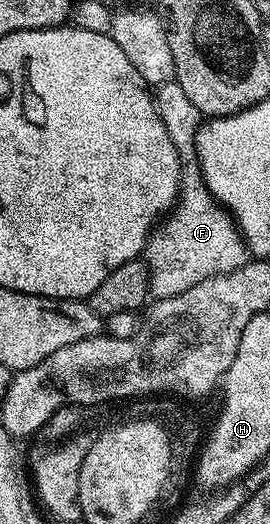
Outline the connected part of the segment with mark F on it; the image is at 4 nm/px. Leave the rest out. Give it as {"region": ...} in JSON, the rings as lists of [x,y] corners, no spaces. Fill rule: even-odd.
{"region":[[[176,80],[165,82],[158,86],[154,92],[157,111],[167,129],[168,136],[172,139],[172,144],[177,148],[179,158],[184,161],[181,184],[178,189],[178,199],[174,203],[173,209],[163,219],[163,222],[151,233],[150,239],[142,253],[143,261],[149,271],[150,292],[155,299],[171,298],[186,292],[200,281],[211,279],[212,276],[224,275],[228,272],[236,271],[245,266],[249,261],[250,253],[246,247],[246,242],[242,234],[235,225],[234,219],[227,213],[225,207],[219,206],[212,197],[210,189],[202,178],[202,171],[199,163],[194,161],[197,155],[197,134],[201,129],[202,115],[199,109],[185,95]]]}

